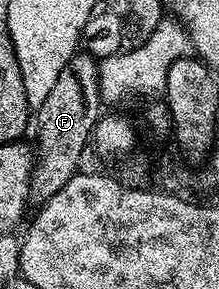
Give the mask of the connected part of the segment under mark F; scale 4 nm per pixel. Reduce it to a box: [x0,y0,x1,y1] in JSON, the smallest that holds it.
[31,51,101,202]

